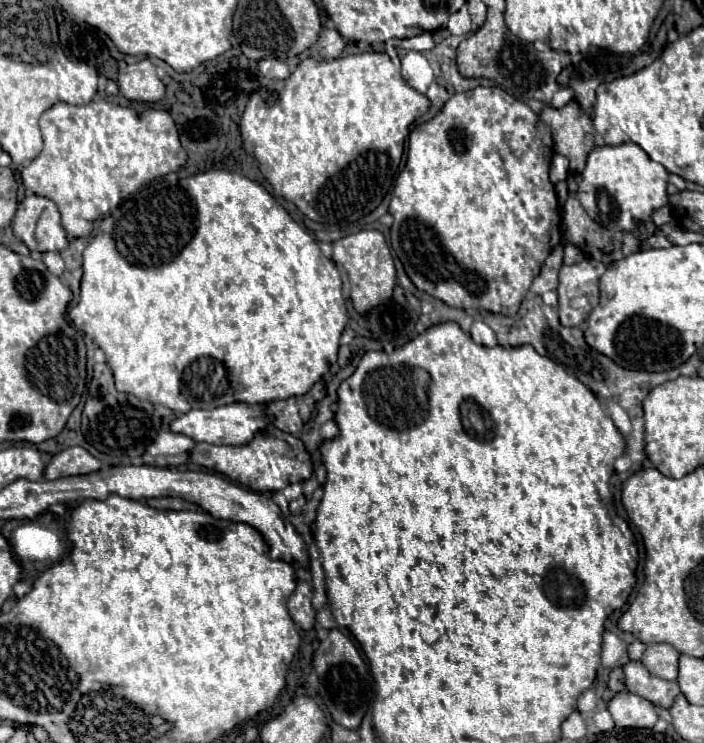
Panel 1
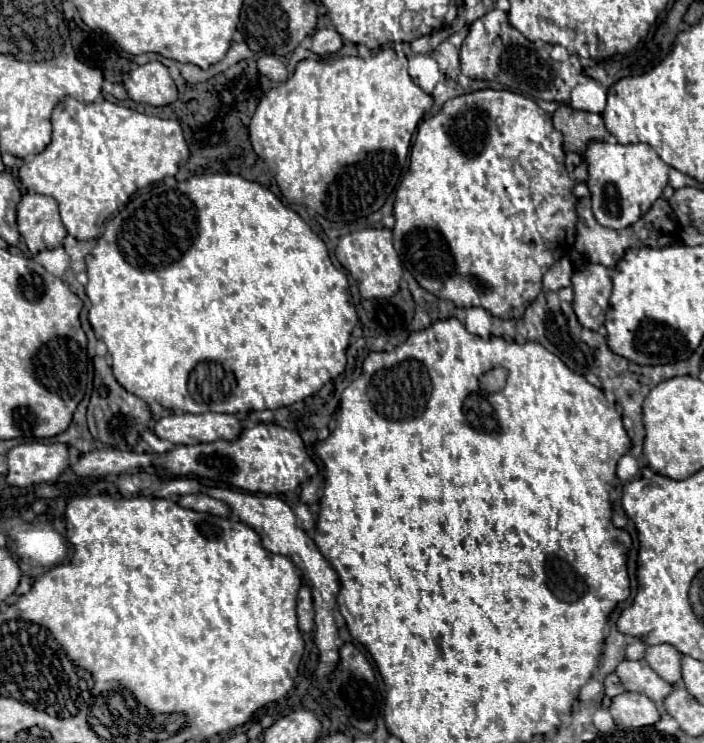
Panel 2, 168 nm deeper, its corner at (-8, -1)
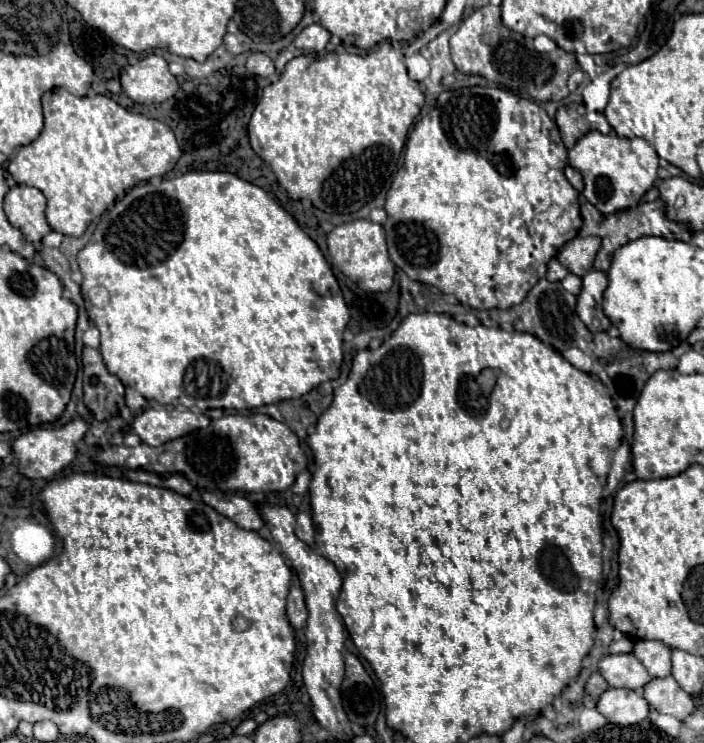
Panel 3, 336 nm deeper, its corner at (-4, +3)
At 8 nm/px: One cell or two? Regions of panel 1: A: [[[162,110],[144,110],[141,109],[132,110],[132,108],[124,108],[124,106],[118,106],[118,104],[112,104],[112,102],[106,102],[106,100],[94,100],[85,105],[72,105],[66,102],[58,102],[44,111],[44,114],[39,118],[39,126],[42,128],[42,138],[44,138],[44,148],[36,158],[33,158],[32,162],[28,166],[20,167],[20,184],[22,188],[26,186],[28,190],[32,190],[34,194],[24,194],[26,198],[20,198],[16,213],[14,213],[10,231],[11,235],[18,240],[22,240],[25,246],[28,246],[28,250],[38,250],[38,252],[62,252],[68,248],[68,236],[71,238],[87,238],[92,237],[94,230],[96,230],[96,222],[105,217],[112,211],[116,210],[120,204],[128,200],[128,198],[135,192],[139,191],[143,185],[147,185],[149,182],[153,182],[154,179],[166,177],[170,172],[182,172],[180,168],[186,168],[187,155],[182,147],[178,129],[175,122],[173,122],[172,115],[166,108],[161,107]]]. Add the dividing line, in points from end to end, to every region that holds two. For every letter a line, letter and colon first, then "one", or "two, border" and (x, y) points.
A: two, border (34, 194), (48, 197), (55, 204), (59, 212), (60, 224), (68, 235)

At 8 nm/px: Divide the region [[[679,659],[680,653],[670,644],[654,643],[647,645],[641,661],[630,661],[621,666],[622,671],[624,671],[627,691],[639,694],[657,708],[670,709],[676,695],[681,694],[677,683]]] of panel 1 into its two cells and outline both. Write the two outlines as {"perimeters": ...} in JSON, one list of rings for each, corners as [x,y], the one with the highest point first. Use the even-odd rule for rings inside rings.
{"perimeters":[[[[654,643],[647,645],[642,655],[642,665],[648,673],[658,676],[663,680],[677,681],[679,673],[680,653],[666,643]]],[[[630,661],[621,666],[627,691],[639,694],[657,708],[670,709],[676,695],[681,694],[677,681],[663,680],[648,673],[641,661]]]]}

